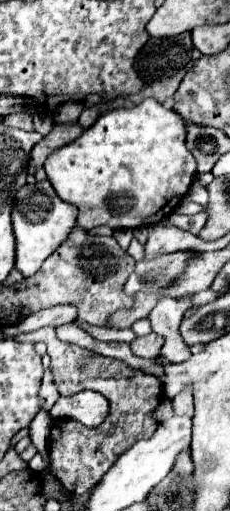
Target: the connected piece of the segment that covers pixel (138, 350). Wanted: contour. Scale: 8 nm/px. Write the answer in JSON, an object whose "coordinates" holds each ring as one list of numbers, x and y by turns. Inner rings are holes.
{"coordinates":[[149,333,149,335,143,335,143,337,137,337,131,341,131,351,139,357,147,357,147,359,153,359,159,355,159,349,163,347,163,339,161,335,157,333]]}

